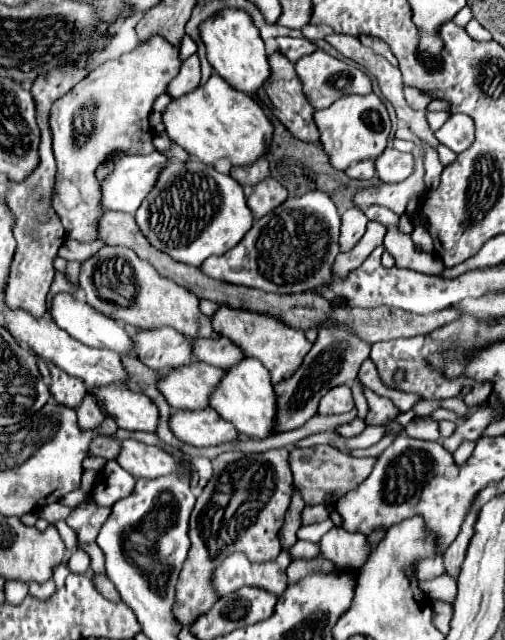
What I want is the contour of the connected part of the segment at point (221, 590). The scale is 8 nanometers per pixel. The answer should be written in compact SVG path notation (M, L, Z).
M281 551L277 559L265 563L251 563L243 553L231 553L213 571L213 591L217 597L225 597L243 585L253 585L269 593L281 595L287 587L285 569L289 563L291 559L287 551Z

